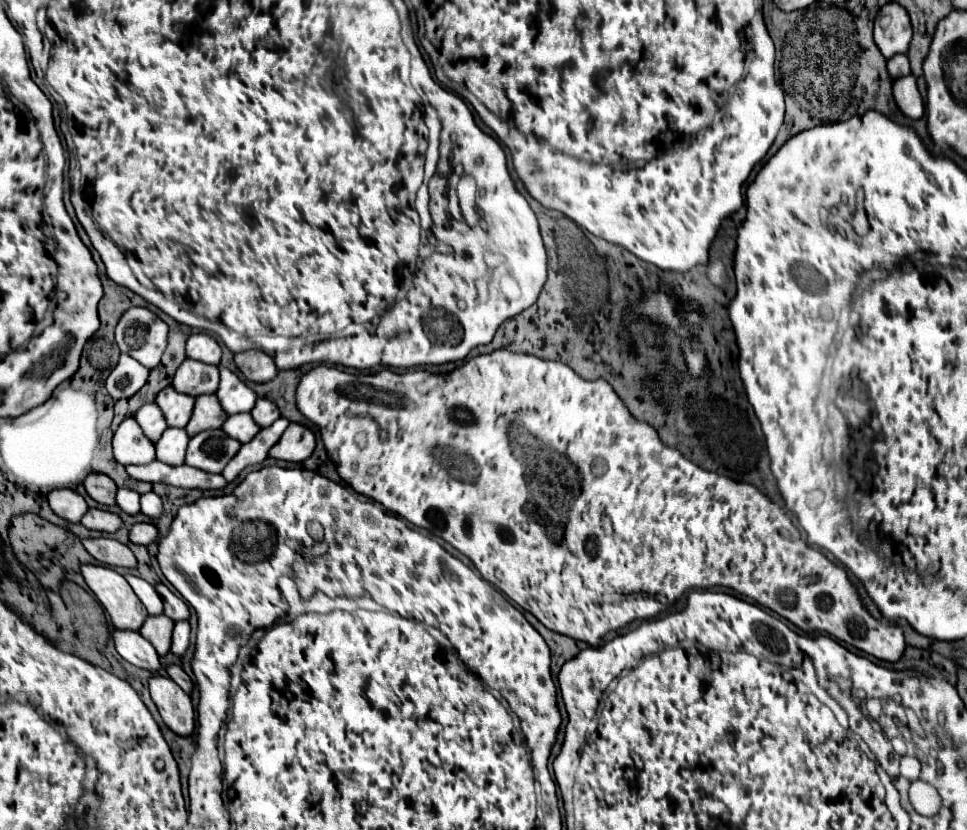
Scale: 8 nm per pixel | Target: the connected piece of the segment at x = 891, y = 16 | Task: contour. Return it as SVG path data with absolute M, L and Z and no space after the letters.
M895 2L885 4L875 20L873 38L885 58L905 54L911 42L911 22L905 8Z

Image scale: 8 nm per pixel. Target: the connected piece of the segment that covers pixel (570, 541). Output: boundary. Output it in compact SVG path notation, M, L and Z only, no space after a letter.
M501 348L491 354L471 358L451 374L429 374L425 370L407 374L395 374L391 370L381 370L377 374L347 374L331 366L315 366L299 380L295 400L299 412L319 426L327 454L343 482L347 482L355 492L381 502L387 510L403 516L411 524L447 540L475 564L485 580L507 594L523 610L531 612L549 630L557 630L559 634L583 640L589 646L597 646L609 630L617 630L631 624L633 620L647 620L659 612L667 611L689 588L725 586L777 612L781 618L789 620L805 632L827 632L837 640L855 646L879 660L897 662L905 652L907 642L901 626L875 620L863 606L863 600L849 580L845 568L833 564L821 552L807 546L791 518L775 502L753 488L753 484L735 482L725 476L705 472L683 458L675 448L665 446L649 424L639 422L629 414L621 398L601 378L583 380L561 362L541 360L529 354Z

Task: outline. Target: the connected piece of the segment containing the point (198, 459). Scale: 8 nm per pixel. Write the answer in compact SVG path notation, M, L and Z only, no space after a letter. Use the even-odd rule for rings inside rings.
M205 430L189 440L185 462L213 474L221 474L225 464L239 452L241 444L223 430Z

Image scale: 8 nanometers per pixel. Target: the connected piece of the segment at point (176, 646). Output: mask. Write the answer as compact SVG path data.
M181 620L181 622L175 622L175 630L173 630L173 640L171 640L171 652L177 654L177 656L183 656L187 646L189 646L189 622L187 620Z

